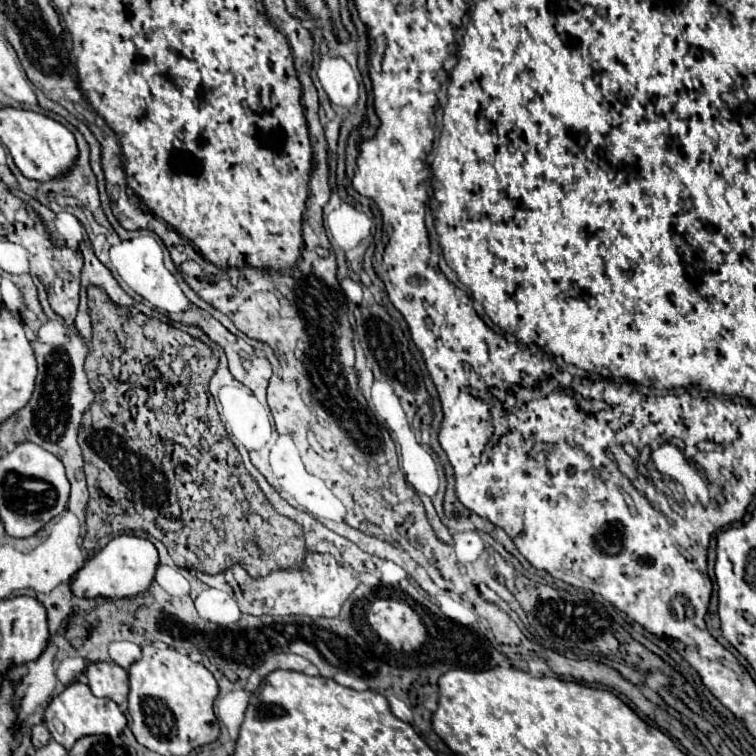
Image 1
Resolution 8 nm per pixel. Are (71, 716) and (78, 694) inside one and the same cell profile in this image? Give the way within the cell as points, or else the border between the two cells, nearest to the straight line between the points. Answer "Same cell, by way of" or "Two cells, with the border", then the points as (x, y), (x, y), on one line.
Same cell, by way of (78, 707)

